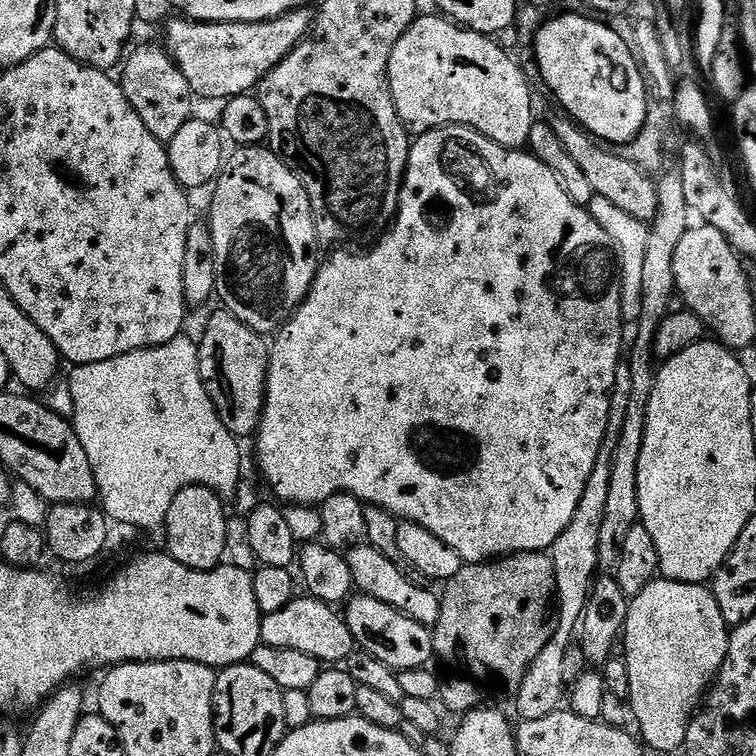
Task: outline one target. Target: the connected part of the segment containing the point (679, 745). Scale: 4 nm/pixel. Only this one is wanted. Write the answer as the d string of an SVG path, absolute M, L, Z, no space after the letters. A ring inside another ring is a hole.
M657 578L648 583L642 594L631 597L622 633L625 644L623 660L626 662L626 670L630 670L627 702L632 707L635 727L640 727L639 739L651 751L653 748L656 752L679 753L683 749L688 724L701 707L720 667L724 665L729 635L730 626L722 618L718 602L705 585Z

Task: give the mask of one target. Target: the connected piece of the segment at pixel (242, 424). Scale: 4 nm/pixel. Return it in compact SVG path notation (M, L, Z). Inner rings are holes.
M219 310L208 320L204 337L199 337L202 382L226 426L237 438L251 437L260 427L268 386L270 344L261 333L250 330L234 314Z

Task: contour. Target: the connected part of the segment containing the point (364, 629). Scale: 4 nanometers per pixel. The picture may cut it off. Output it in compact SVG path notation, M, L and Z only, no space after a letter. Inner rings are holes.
M356 594L347 601L342 615L357 645L396 672L427 668L433 663L436 651L432 645L432 632L406 614L394 610L394 606L386 606L386 602L378 602L378 598L373 596Z

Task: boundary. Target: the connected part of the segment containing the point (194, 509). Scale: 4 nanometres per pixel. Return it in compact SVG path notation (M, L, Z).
M190 486L170 502L170 514L162 529L168 535L167 555L174 557L179 564L190 570L209 572L221 567L228 548L228 516L224 513L225 501L206 486Z

